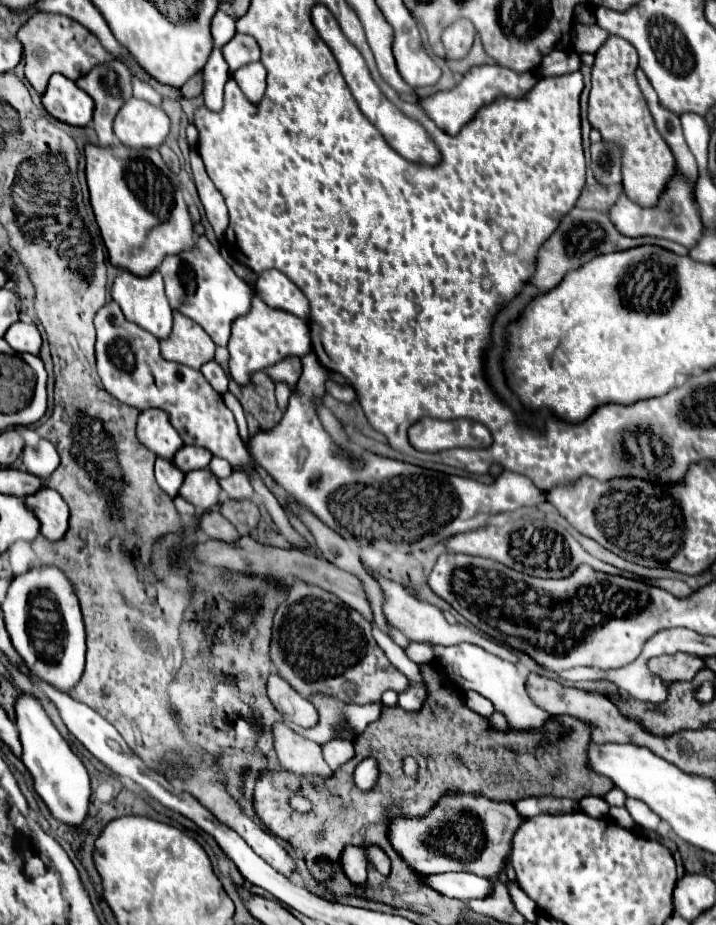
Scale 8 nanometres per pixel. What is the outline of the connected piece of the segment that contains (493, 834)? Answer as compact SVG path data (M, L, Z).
M444 794L432 810L420 818L392 818L388 840L396 854L418 874L472 872L496 878L508 860L508 850L516 826L522 818L510 802L494 802L482 794Z

